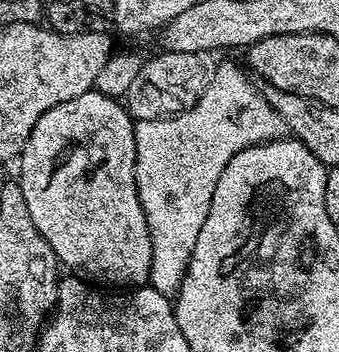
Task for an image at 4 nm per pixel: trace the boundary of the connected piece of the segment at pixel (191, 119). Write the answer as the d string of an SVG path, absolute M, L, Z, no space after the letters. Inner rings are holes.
M231 61L216 64L209 87L192 109L156 121L135 121L135 182L153 243L149 285L162 293L174 294L187 276L197 234L209 215L213 187L217 187L229 159L245 147L268 140L269 135L275 139L284 136L281 115L244 73Z

